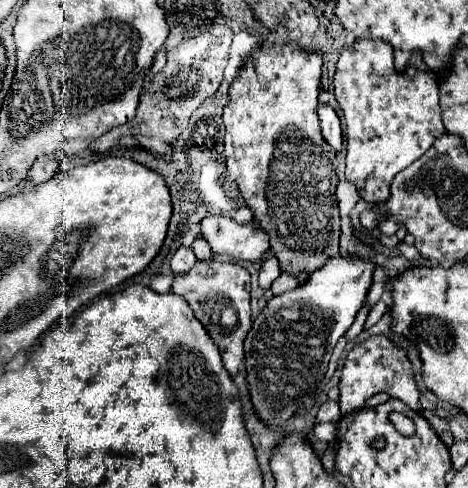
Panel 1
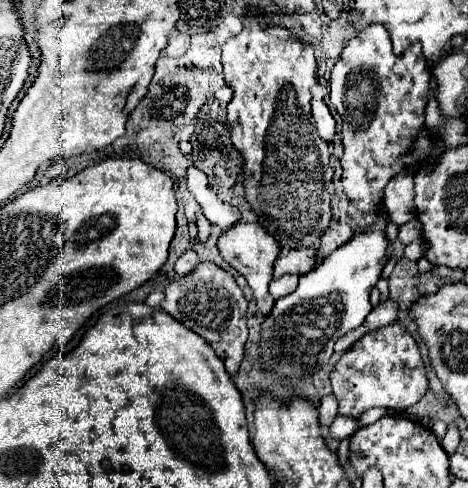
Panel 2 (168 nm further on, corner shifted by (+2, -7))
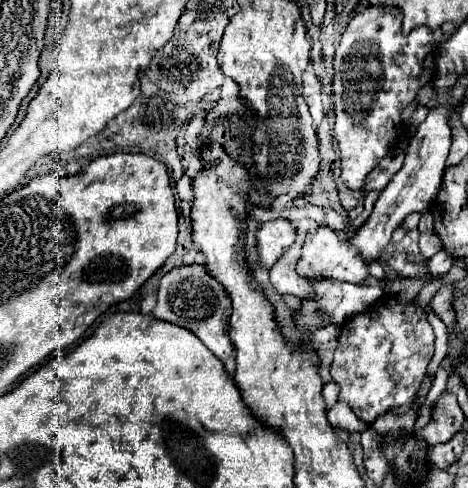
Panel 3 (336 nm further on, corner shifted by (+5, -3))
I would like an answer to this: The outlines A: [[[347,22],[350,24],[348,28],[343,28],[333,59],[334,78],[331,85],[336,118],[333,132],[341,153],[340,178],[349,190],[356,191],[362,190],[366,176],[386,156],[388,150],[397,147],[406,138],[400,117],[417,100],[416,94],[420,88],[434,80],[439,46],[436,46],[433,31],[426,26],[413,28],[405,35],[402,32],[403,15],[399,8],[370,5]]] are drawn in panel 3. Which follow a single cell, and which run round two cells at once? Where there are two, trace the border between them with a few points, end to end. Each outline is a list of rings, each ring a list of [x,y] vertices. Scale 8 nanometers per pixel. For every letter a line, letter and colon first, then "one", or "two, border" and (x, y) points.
A: one

